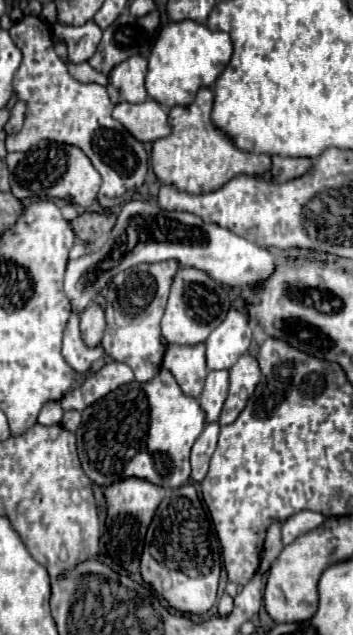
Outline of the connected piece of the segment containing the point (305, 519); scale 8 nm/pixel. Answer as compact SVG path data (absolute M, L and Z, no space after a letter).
M301 511L301 513L295 513L293 517L289 517L285 523L283 523L283 543L293 543L295 537L303 535L305 531L311 531L311 529L317 529L321 527L323 523L327 521L325 515L321 513L315 513L315 511Z

